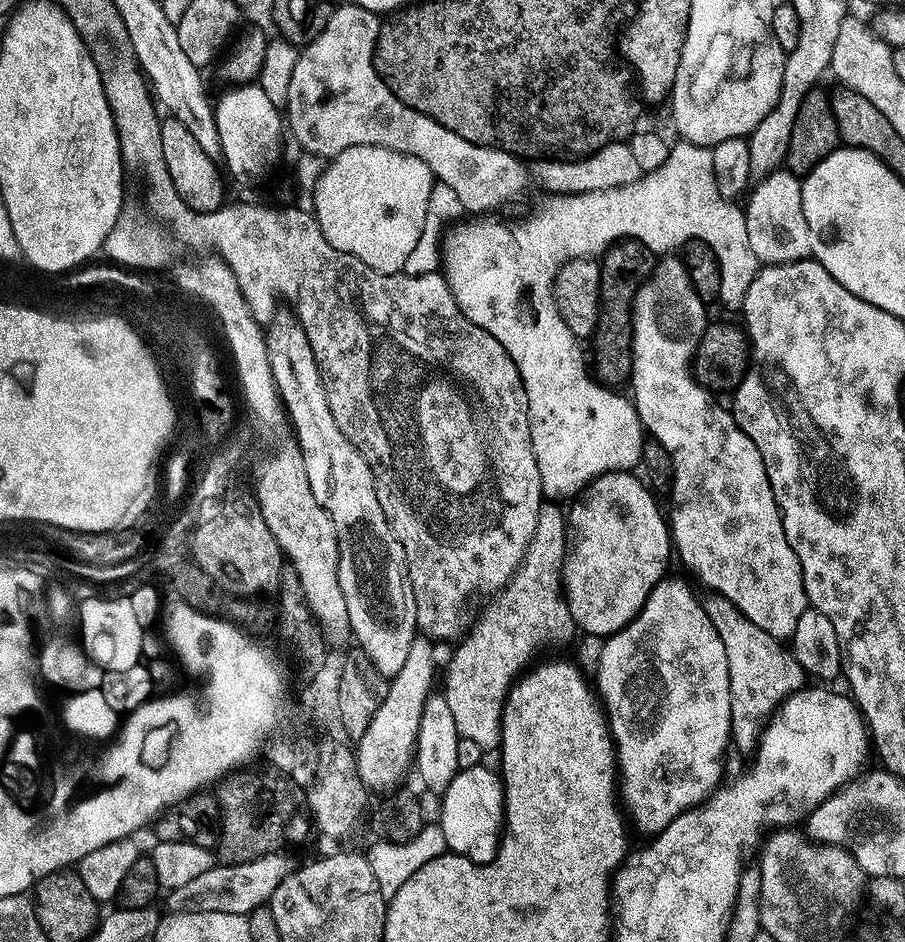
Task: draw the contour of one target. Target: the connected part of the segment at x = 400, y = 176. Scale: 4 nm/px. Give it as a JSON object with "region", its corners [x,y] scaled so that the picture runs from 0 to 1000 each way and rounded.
{"region":[[[387,155],[361,171],[345,206],[347,228],[365,261],[396,273],[413,287],[438,291],[466,249],[478,194],[475,176],[462,168],[422,155]]]}

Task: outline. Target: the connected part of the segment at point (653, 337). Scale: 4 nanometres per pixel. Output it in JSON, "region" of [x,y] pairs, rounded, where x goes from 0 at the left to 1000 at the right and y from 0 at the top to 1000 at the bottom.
{"region":[[[738,270],[733,273],[734,276],[724,281],[720,292],[713,297],[712,301],[703,309],[703,324],[698,327],[698,398],[696,400],[697,424],[703,431],[703,438],[707,442],[707,449],[712,451],[712,458],[722,467],[726,467],[736,478],[743,487],[743,517],[740,528],[743,527],[743,548],[740,546],[740,564],[741,576],[745,579],[746,589],[756,593],[756,599],[779,620],[783,630],[800,633],[807,640],[812,643],[819,652],[833,665],[838,665],[852,675],[859,677],[874,677],[877,673],[877,665],[882,665],[882,656],[893,646],[893,632],[888,625],[888,615],[886,614],[886,601],[882,597],[882,588],[869,575],[866,559],[862,553],[862,542],[855,529],[855,520],[851,520],[851,512],[846,503],[846,495],[842,490],[842,482],[838,482],[838,473],[829,469],[829,465],[813,451],[813,444],[809,441],[803,432],[800,433],[793,426],[787,425],[788,417],[775,404],[770,403],[766,392],[762,387],[766,385],[769,377],[769,366],[773,363],[785,343],[785,337],[780,328],[780,320],[767,308],[762,299],[760,285],[755,275],[746,271]]]}

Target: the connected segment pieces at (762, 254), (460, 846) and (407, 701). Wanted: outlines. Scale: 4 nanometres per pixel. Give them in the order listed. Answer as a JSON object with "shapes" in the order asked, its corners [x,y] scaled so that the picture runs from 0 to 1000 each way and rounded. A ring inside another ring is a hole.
{"shapes":[[[[870,180],[850,183],[839,192],[835,201],[830,201],[825,209],[827,217],[821,218],[824,231],[824,253],[829,253],[829,265],[833,265],[839,279],[848,282],[851,280],[872,280],[878,276],[892,276],[897,272],[897,254],[895,244],[891,240],[891,231],[886,227],[886,202],[884,201],[885,188]]],[[[534,810],[523,815],[509,815],[485,846],[486,868],[484,876],[490,885],[494,903],[514,909],[525,917],[540,917],[548,910],[557,877],[557,834],[547,818],[535,815]]],[[[461,674],[453,686],[453,694],[449,694],[444,711],[440,711],[440,715],[432,719],[427,741],[422,749],[418,749],[418,758],[409,762],[404,779],[400,779],[392,787],[393,816],[403,838],[412,842],[415,840],[424,843],[436,838],[443,831],[441,828],[445,826],[446,818],[456,810],[467,749],[477,732],[477,721],[482,718],[482,692],[477,687],[480,684],[474,676]]]]}

